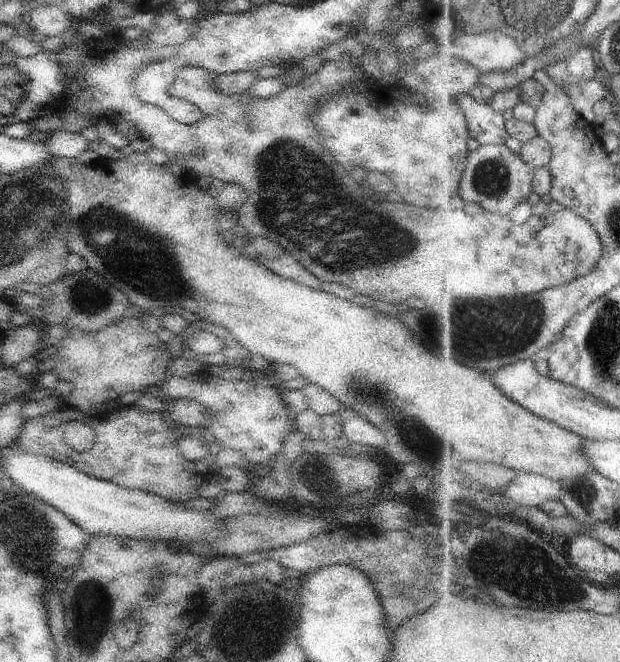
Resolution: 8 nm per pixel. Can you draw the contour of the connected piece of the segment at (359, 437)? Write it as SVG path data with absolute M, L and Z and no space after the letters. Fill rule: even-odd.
M342 410L342 428L344 428L344 436L350 442L358 442L364 446L384 446L384 434L378 434L378 428L372 428L370 422L366 422L364 416L354 414L352 410Z

